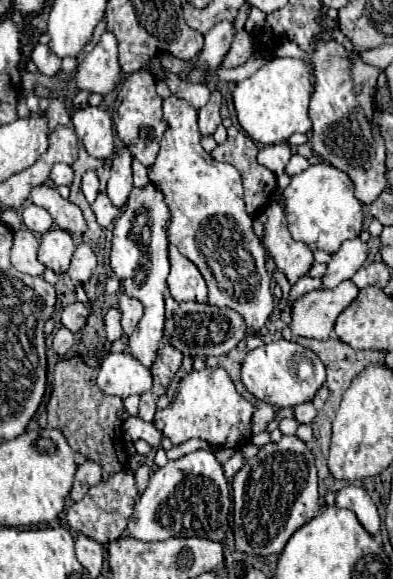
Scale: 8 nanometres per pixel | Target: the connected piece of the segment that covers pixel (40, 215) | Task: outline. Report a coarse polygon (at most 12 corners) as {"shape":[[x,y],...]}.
{"shape":[[25,204],[23,222],[31,232],[45,234],[53,218],[45,208]]}

